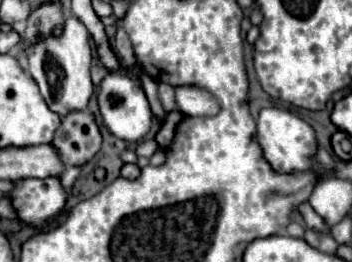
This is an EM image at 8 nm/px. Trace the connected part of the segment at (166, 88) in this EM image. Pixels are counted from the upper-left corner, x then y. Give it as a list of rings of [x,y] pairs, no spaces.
[[[159,83],[159,97],[163,103],[163,109],[169,113],[175,109],[175,89],[167,83]]]

